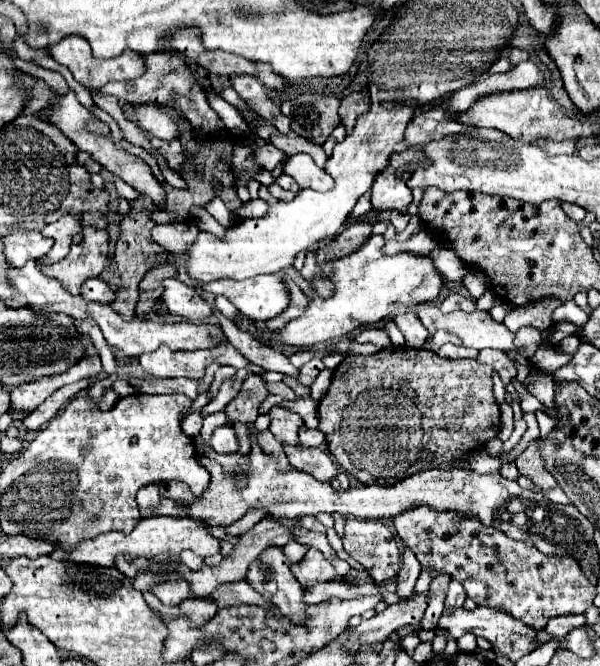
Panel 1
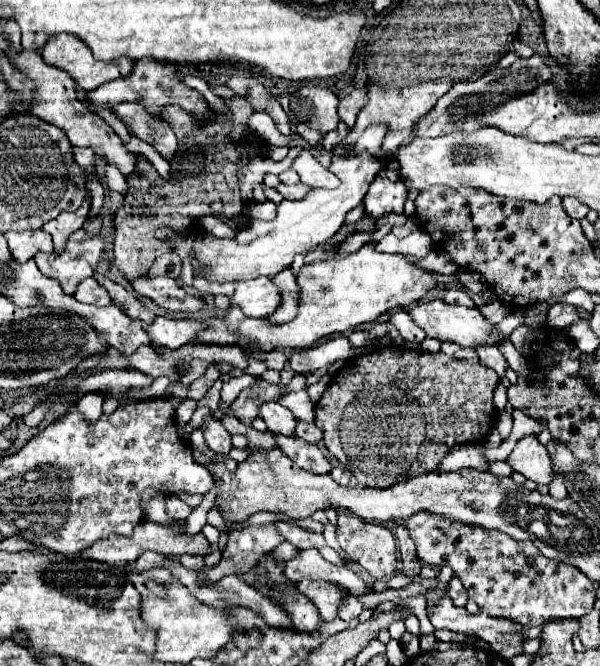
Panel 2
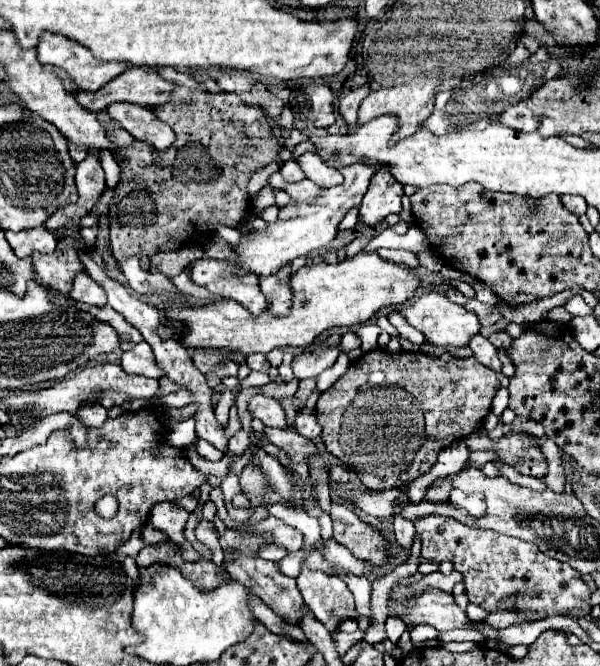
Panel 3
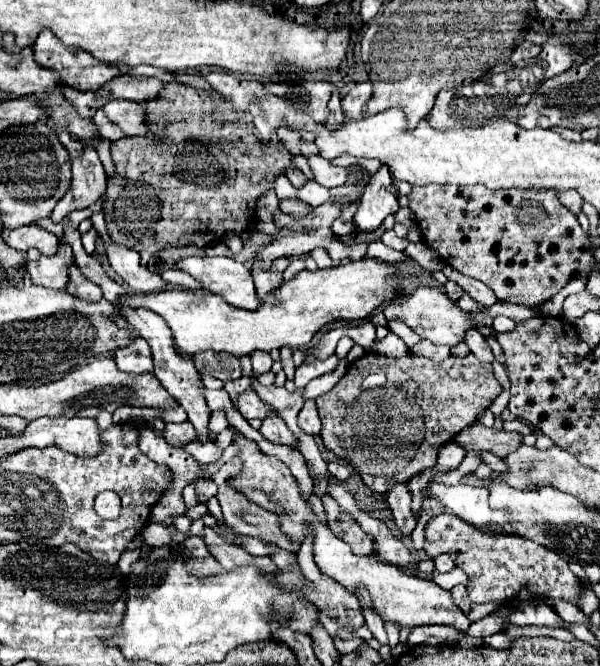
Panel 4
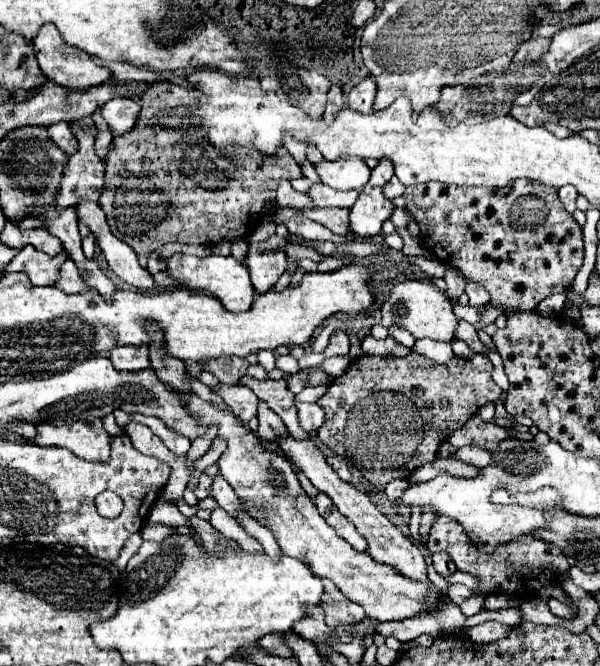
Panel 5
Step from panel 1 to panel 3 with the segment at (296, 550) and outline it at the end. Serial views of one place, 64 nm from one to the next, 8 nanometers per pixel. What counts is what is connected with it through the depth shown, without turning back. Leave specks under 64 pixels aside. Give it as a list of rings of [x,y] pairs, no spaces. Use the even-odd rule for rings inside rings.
[[[272,544],[272,546],[268,546],[268,548],[260,548],[260,552],[258,552],[264,560],[270,560],[270,562],[280,562],[286,554],[288,554],[288,550],[284,548],[284,546],[278,546],[278,544]]]

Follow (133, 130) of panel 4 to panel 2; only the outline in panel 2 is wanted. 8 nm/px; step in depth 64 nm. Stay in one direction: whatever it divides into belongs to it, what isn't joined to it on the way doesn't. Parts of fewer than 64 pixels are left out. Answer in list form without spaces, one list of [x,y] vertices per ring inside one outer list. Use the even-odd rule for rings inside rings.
[[[116,104],[114,110],[140,140],[152,144],[168,162],[174,158],[178,150],[178,140],[164,120],[154,118],[140,104]]]

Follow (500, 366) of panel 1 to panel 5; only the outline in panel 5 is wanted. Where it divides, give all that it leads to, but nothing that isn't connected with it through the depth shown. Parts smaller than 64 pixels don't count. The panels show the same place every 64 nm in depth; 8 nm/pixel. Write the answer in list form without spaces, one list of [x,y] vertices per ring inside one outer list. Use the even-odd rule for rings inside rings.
[[[460,320],[458,328],[456,328],[456,338],[458,338],[458,340],[464,340],[464,342],[472,348],[472,352],[482,354],[482,356],[488,354],[488,348],[480,342],[480,338],[478,338],[478,334],[476,334],[476,328],[474,328],[472,324],[466,324],[464,320]]]

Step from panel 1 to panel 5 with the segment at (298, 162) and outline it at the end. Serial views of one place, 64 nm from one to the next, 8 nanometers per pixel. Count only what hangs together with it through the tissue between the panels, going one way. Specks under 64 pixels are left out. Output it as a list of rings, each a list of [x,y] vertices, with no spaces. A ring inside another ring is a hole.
[[[360,158],[336,162],[320,160],[318,164],[314,164],[314,170],[326,186],[336,190],[356,190],[359,195],[370,178],[370,169]]]

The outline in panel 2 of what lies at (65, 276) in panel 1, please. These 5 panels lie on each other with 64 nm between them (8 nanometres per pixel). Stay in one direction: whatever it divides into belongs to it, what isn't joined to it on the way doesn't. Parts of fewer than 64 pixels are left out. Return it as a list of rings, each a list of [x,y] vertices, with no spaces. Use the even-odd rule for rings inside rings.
[[[78,230],[70,236],[64,254],[38,254],[38,268],[48,278],[58,280],[66,294],[74,294],[84,278],[94,276],[102,252],[104,240],[100,236]]]

